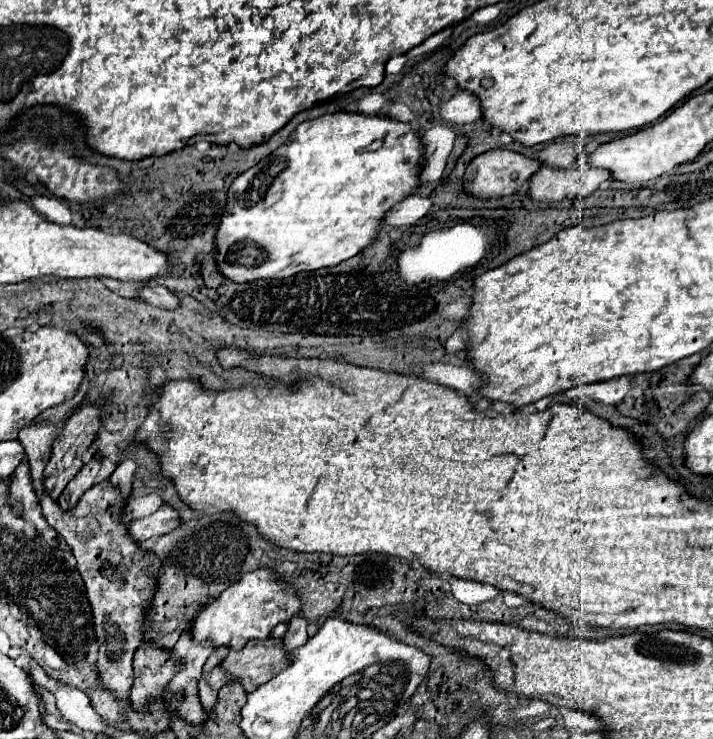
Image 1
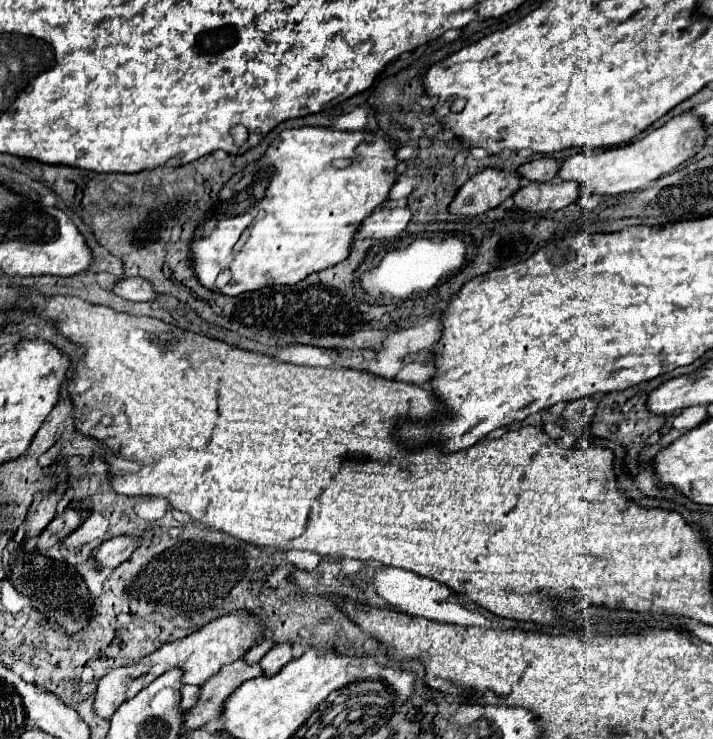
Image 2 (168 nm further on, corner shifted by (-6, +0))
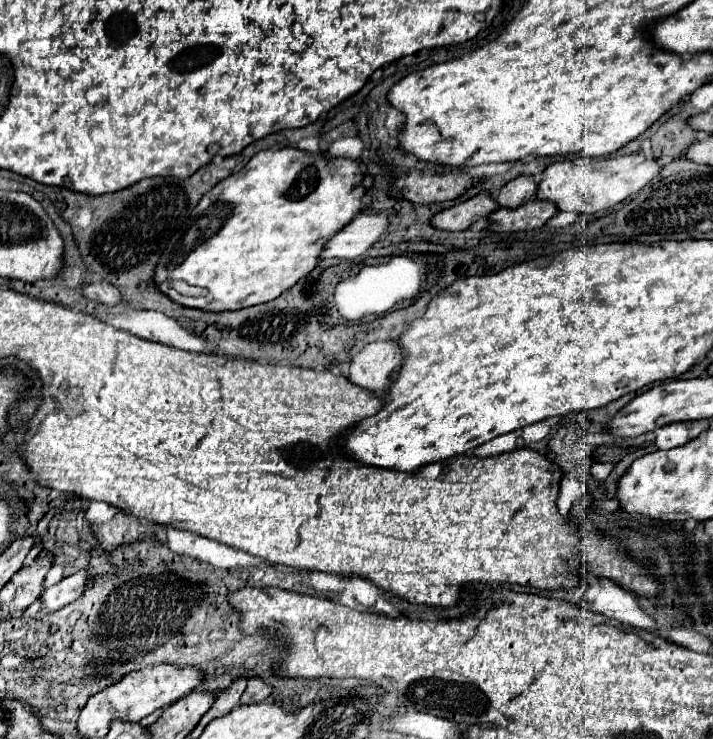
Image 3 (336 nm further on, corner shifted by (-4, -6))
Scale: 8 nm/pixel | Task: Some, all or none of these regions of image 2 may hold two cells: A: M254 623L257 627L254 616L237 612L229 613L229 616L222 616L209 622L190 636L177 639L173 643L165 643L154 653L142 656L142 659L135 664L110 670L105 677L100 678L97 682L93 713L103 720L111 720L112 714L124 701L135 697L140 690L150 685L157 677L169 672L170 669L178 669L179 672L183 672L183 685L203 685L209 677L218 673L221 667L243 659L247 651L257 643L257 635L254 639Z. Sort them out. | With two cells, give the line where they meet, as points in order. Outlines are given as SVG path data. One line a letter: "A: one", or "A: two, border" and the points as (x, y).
A: one

